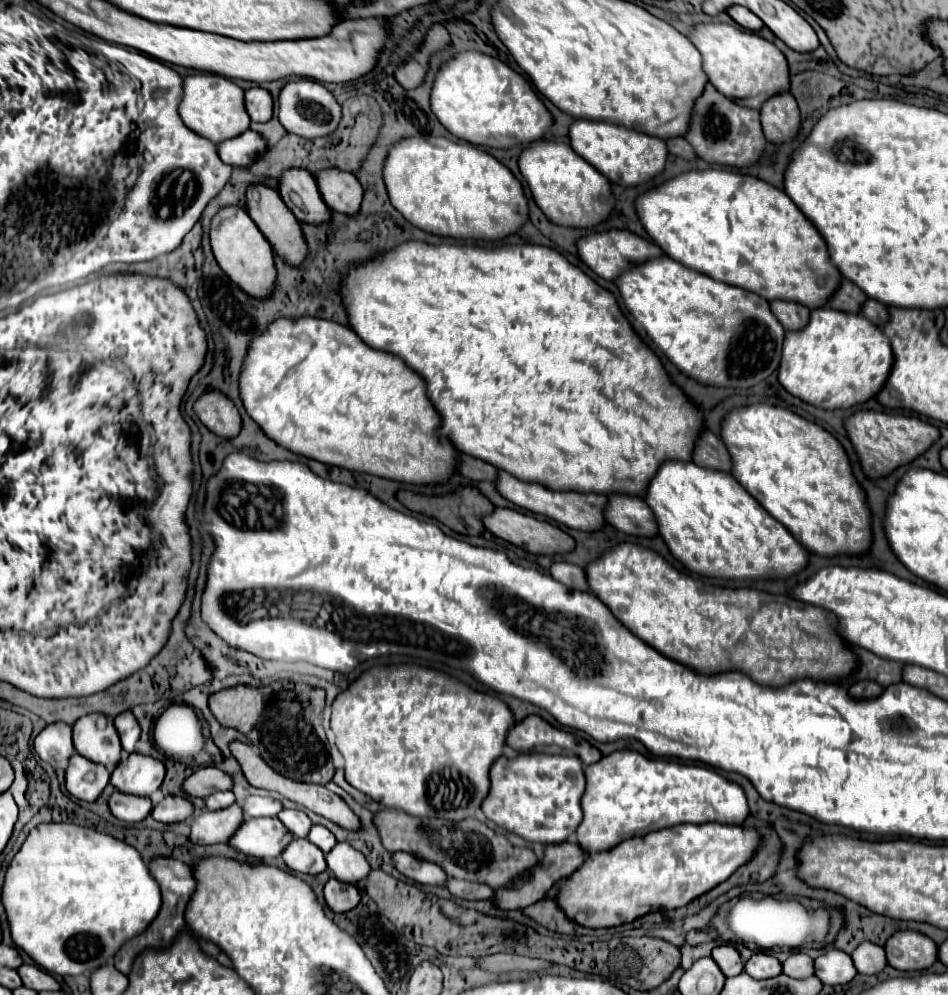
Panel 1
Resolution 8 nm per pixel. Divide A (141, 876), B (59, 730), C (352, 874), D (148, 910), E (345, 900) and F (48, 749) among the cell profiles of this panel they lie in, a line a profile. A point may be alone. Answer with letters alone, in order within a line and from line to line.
A D
B F
C
E

